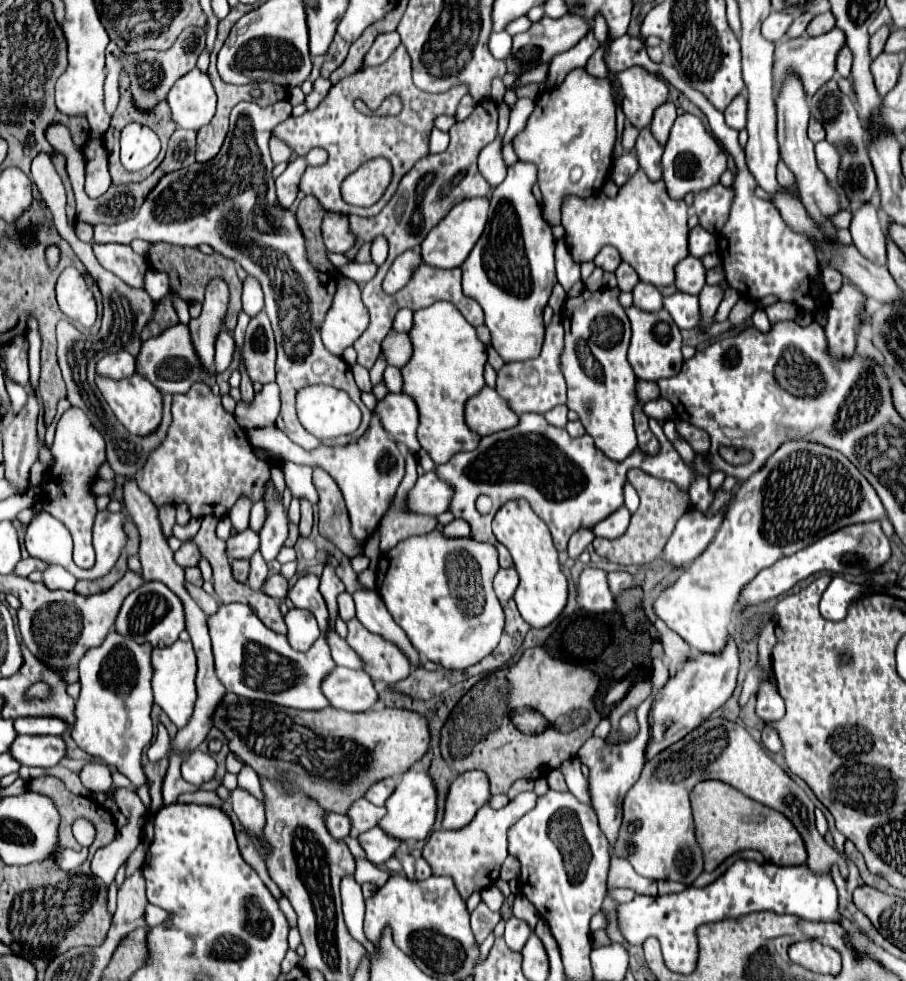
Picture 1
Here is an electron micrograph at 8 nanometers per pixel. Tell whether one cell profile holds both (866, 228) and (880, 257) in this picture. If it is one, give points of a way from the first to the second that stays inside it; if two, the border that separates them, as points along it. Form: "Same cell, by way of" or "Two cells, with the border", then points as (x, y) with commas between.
Same cell, by way of (873, 243)

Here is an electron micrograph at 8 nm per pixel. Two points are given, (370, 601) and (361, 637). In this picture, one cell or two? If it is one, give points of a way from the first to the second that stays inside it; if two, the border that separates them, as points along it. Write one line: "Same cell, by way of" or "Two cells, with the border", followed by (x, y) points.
Two cells, with the border (356, 617), (373, 634), (378, 634), (380, 637), (394, 642), (409, 657), (412, 667)

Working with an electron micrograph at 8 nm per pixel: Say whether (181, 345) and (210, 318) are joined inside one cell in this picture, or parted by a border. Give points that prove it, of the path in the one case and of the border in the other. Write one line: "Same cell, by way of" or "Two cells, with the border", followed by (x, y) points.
Two cells, with the border (188, 326), (190, 332), (190, 339), (193, 343), (195, 354), (198, 354), (199, 362), (202, 363), (202, 367), (207, 372)

